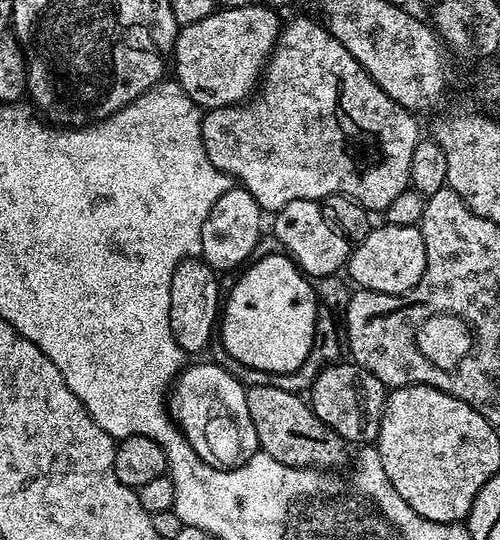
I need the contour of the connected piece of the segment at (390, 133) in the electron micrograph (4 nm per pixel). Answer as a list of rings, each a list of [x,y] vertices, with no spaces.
[[[292,18],[281,25],[276,46],[267,59],[262,81],[259,83],[255,97],[243,104],[209,109],[203,115],[200,131],[204,147],[214,168],[231,176],[239,185],[248,190],[250,196],[258,200],[261,211],[275,212],[286,204],[290,204],[290,200],[306,200],[307,198],[322,200],[331,194],[345,194],[369,212],[387,211],[389,204],[398,196],[398,192],[407,190],[410,186],[410,160],[414,156],[414,144],[418,144],[422,137],[422,131],[416,127],[417,115],[411,110],[402,108],[402,104],[390,100],[390,96],[386,96],[386,92],[378,88],[378,84],[362,68],[362,64],[358,64],[358,60],[354,60],[354,56],[350,56],[350,52],[346,52],[344,45],[330,33],[327,25],[317,22],[310,18]]]

